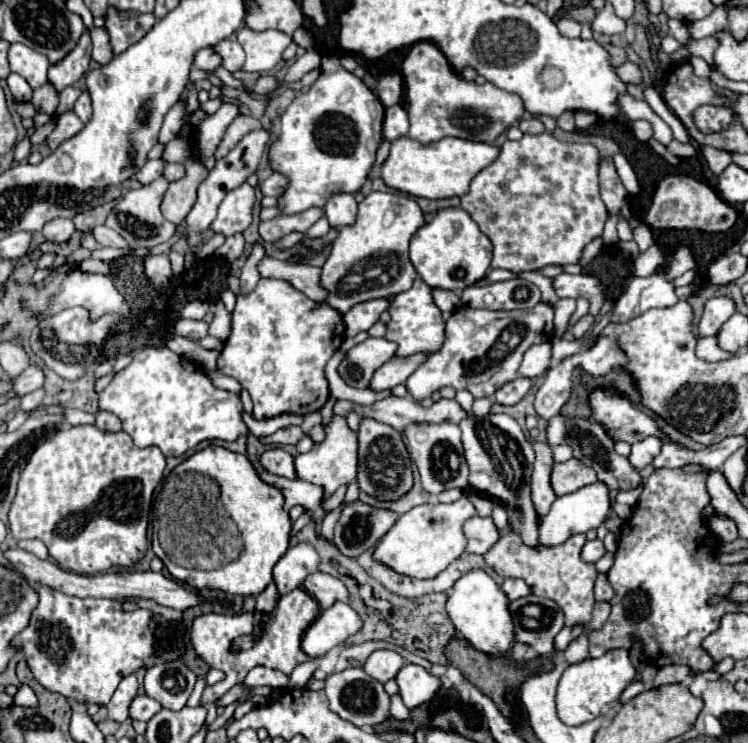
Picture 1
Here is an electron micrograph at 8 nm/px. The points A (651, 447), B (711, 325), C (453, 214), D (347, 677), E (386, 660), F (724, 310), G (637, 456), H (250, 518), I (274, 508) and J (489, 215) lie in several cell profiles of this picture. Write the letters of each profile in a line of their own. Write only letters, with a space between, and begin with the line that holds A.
A G
B F
C
D
E
H I
J

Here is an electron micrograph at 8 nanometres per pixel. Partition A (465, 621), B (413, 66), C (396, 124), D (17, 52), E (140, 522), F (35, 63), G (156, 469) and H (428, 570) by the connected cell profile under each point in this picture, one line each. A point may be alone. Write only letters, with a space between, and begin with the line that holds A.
A
B
C
D F
E G
H

